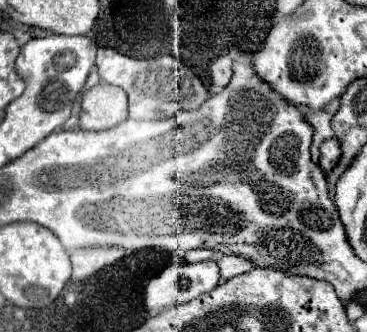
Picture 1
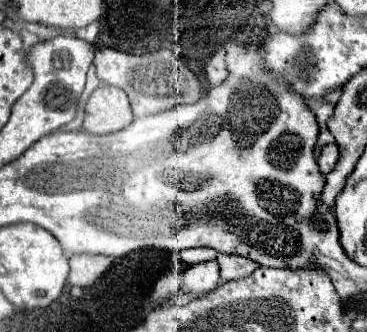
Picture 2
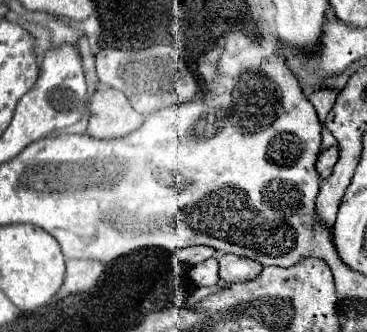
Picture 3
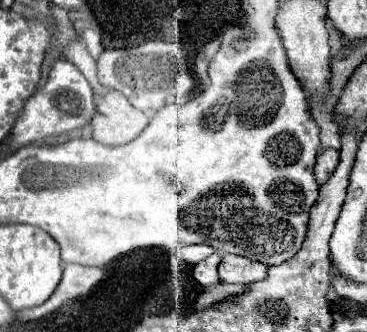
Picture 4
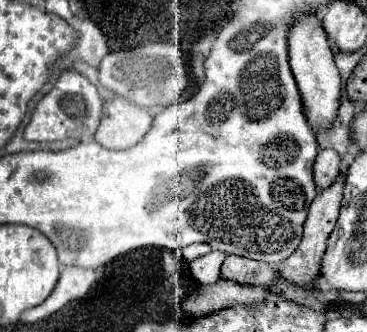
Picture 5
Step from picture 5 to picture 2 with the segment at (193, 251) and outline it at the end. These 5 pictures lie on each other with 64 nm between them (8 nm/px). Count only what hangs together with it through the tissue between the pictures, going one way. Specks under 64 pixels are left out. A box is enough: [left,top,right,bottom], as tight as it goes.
[182,248,218,264]

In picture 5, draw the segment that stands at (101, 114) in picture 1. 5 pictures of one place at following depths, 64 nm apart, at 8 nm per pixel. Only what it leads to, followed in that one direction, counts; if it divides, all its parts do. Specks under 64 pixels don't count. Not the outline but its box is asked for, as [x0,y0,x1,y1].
[94,96,152,150]

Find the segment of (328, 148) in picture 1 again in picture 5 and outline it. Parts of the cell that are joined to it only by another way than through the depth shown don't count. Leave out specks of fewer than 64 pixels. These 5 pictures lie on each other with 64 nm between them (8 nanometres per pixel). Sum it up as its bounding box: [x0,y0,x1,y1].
[314,150,340,190]

